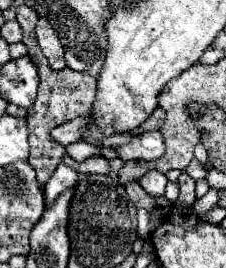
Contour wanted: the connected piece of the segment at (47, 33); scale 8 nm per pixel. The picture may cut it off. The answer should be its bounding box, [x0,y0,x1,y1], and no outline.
[35,17,67,71]

